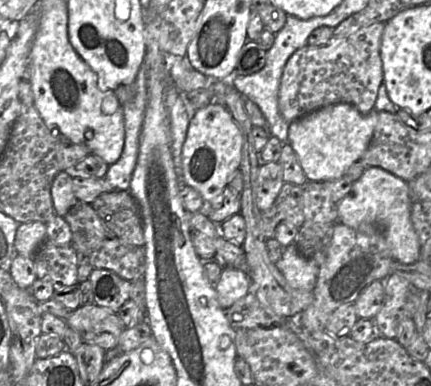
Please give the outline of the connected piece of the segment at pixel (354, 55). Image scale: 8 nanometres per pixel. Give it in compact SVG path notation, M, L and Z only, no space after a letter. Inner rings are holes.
M374 23L350 35L333 36L325 45L307 45L296 50L288 59L280 82L278 105L283 118L290 123L319 108L338 103L351 104L362 114L368 114L374 110L378 90L383 83L380 46L384 27L385 23Z

